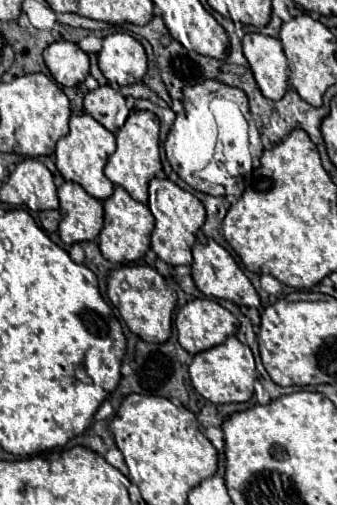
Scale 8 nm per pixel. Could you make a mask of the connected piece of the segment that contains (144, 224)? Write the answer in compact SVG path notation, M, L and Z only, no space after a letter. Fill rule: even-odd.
M116 186L114 194L108 200L104 200L104 214L106 214L104 228L98 236L98 246L102 256L116 264L132 264L140 260L150 248L150 234L154 228L154 216L150 208L142 202L136 202L134 198L130 198L126 190Z

